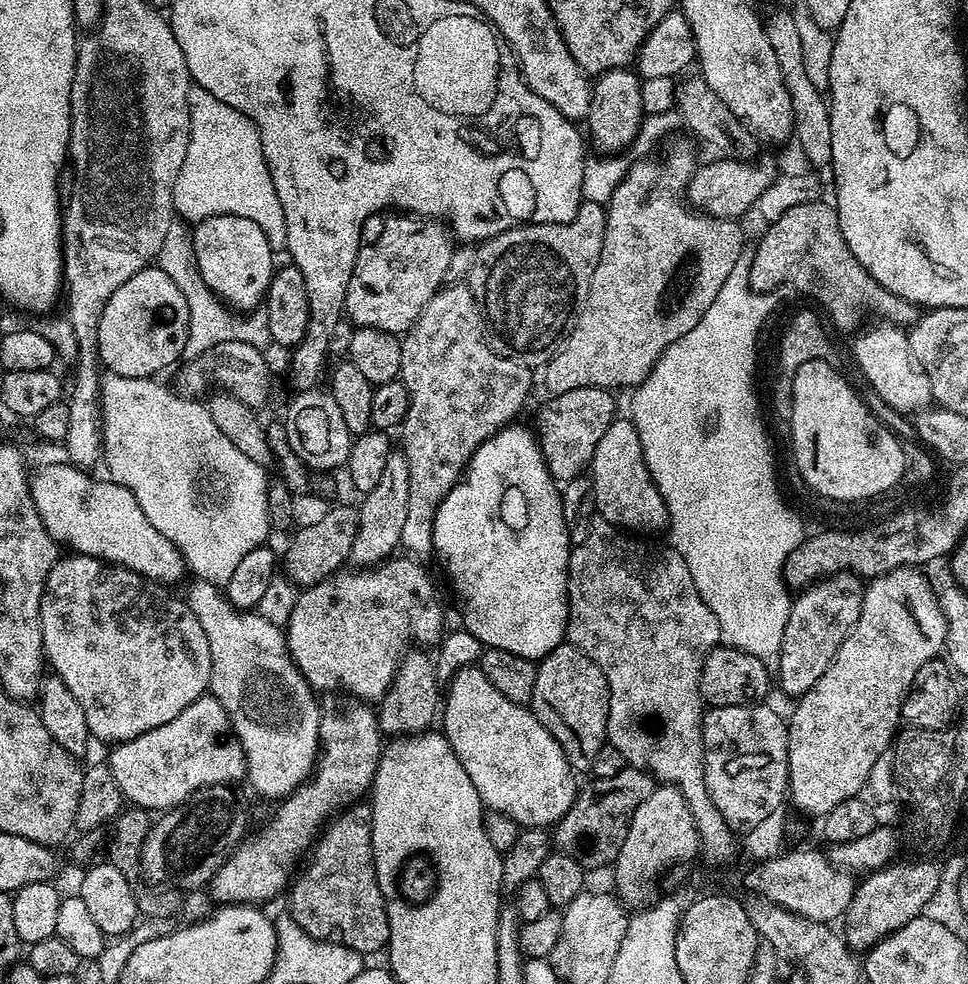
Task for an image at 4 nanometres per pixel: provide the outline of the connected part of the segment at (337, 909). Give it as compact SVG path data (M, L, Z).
M357 802L350 810L337 815L317 836L307 860L299 869L295 879L291 881L290 891L287 893L287 896L289 895L287 911L294 922L316 940L336 941L361 954L383 953L388 947L390 926L384 905L384 895L378 886L376 867L372 857L371 807L367 803Z

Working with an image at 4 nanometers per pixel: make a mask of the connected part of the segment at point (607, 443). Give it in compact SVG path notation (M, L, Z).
M631 419L613 420L606 434L602 434L598 450L594 450L590 479L599 519L610 522L621 530L635 530L637 533L660 532L669 527L668 507L654 478L650 478L650 470L646 466L640 445L640 431Z

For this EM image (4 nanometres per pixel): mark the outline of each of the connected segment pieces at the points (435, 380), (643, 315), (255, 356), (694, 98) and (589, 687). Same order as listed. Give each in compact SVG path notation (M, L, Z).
M452 282L441 287L434 298L430 298L414 326L403 333L400 345L402 366L398 378L408 391L408 413L398 435L404 439L402 451L410 470L410 498L406 501L406 523L402 525L400 548L413 557L425 558L428 555L431 557L434 552L432 531L436 508L464 475L464 469L478 446L519 417L516 415L528 400L534 372L524 364L508 356L499 356L494 351L486 335L484 317L480 314L474 294L464 282Z
M672 148L661 160L652 159L637 159L606 203L608 217L604 245L590 290L566 339L542 369L549 393L579 388L635 389L652 373L660 355L702 322L702 314L710 310L710 302L714 302L718 290L722 290L722 282L732 280L741 263L744 232L739 223L707 216L702 211L693 210L682 199L698 167L698 160L692 157L691 150Z
M231 340L215 344L203 356L187 361L188 365L180 372L179 391L185 396L200 398L209 391L208 383L213 380L216 386L223 385L233 396L242 398L242 402L246 402L251 408L263 409L263 404L268 400L268 360L264 355L261 349L246 342Z
M685 75L675 85L674 108L681 114L683 127L687 131L692 131L698 139L705 140L710 147L717 148L720 151L717 153L721 157L745 162L755 161L762 152L761 141L736 117L734 110L730 110L730 106L726 106L726 102L722 102L722 98L718 98L718 94L714 94L714 90L710 90L703 75L695 75Z
M559 644L537 663L530 711L562 746L568 764L577 773L591 773L594 758L598 758L598 750L608 739L609 706L608 683L602 670L574 645Z

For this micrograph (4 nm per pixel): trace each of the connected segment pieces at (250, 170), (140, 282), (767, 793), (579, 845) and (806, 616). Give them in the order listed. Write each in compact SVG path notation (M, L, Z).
M193 86L188 91L188 105L190 142L172 191L175 215L184 222L199 222L211 216L250 218L250 222L262 226L273 253L283 253L288 246L286 214L282 214L282 202L278 202L278 190L274 190L270 178L260 129L246 114L226 106L222 98L214 98L210 90Z
M149 266L110 294L110 302L102 310L96 347L99 363L114 375L152 378L184 356L187 341L188 307L182 290L166 278L162 269Z
M757 702L754 704L743 704L742 706L722 706L721 708L708 708L704 713L704 777L706 778L706 786L710 790L710 798L718 810L718 814L722 814L722 818L726 818L729 827L736 834L745 834L754 826L769 823L775 817L772 815L779 810L780 803L786 800L786 797L789 795L788 725L783 715L780 717L774 709L767 708L766 705L767 703Z
M625 766L621 772L614 774L614 778L593 779L592 784L588 784L579 789L576 794L576 801L570 806L568 813L557 820L554 829L551 831L551 843L555 851L565 852L574 862L581 864L584 869L604 868L615 865L618 854L622 850L622 842L626 842L626 830L630 830L630 822L634 812L646 798L658 787L657 781L652 779L649 772L644 772L640 768Z
M845 570L831 578L821 578L815 584L807 585L792 600L789 620L782 633L778 667L780 688L786 695L791 698L804 696L806 690L810 690L810 686L814 686L814 682L826 674L826 666L830 666L834 654L838 654L838 646L842 646L854 622L858 622L864 590L861 577Z

